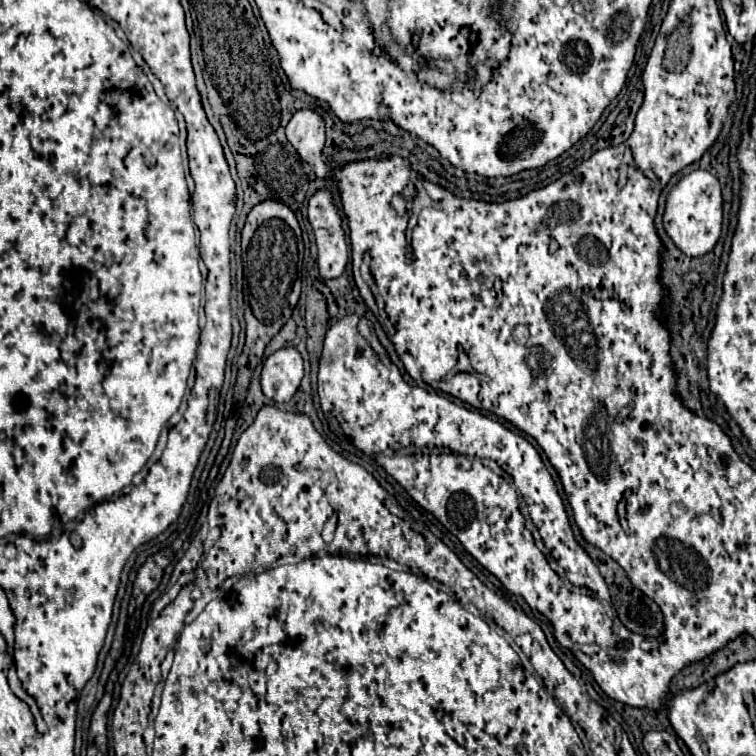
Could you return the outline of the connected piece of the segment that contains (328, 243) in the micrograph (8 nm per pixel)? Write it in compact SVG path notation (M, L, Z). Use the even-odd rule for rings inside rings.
M318 189L310 197L308 221L312 225L316 245L318 245L320 275L340 277L348 261L348 247L346 247L346 235L342 229L342 217L328 189Z

